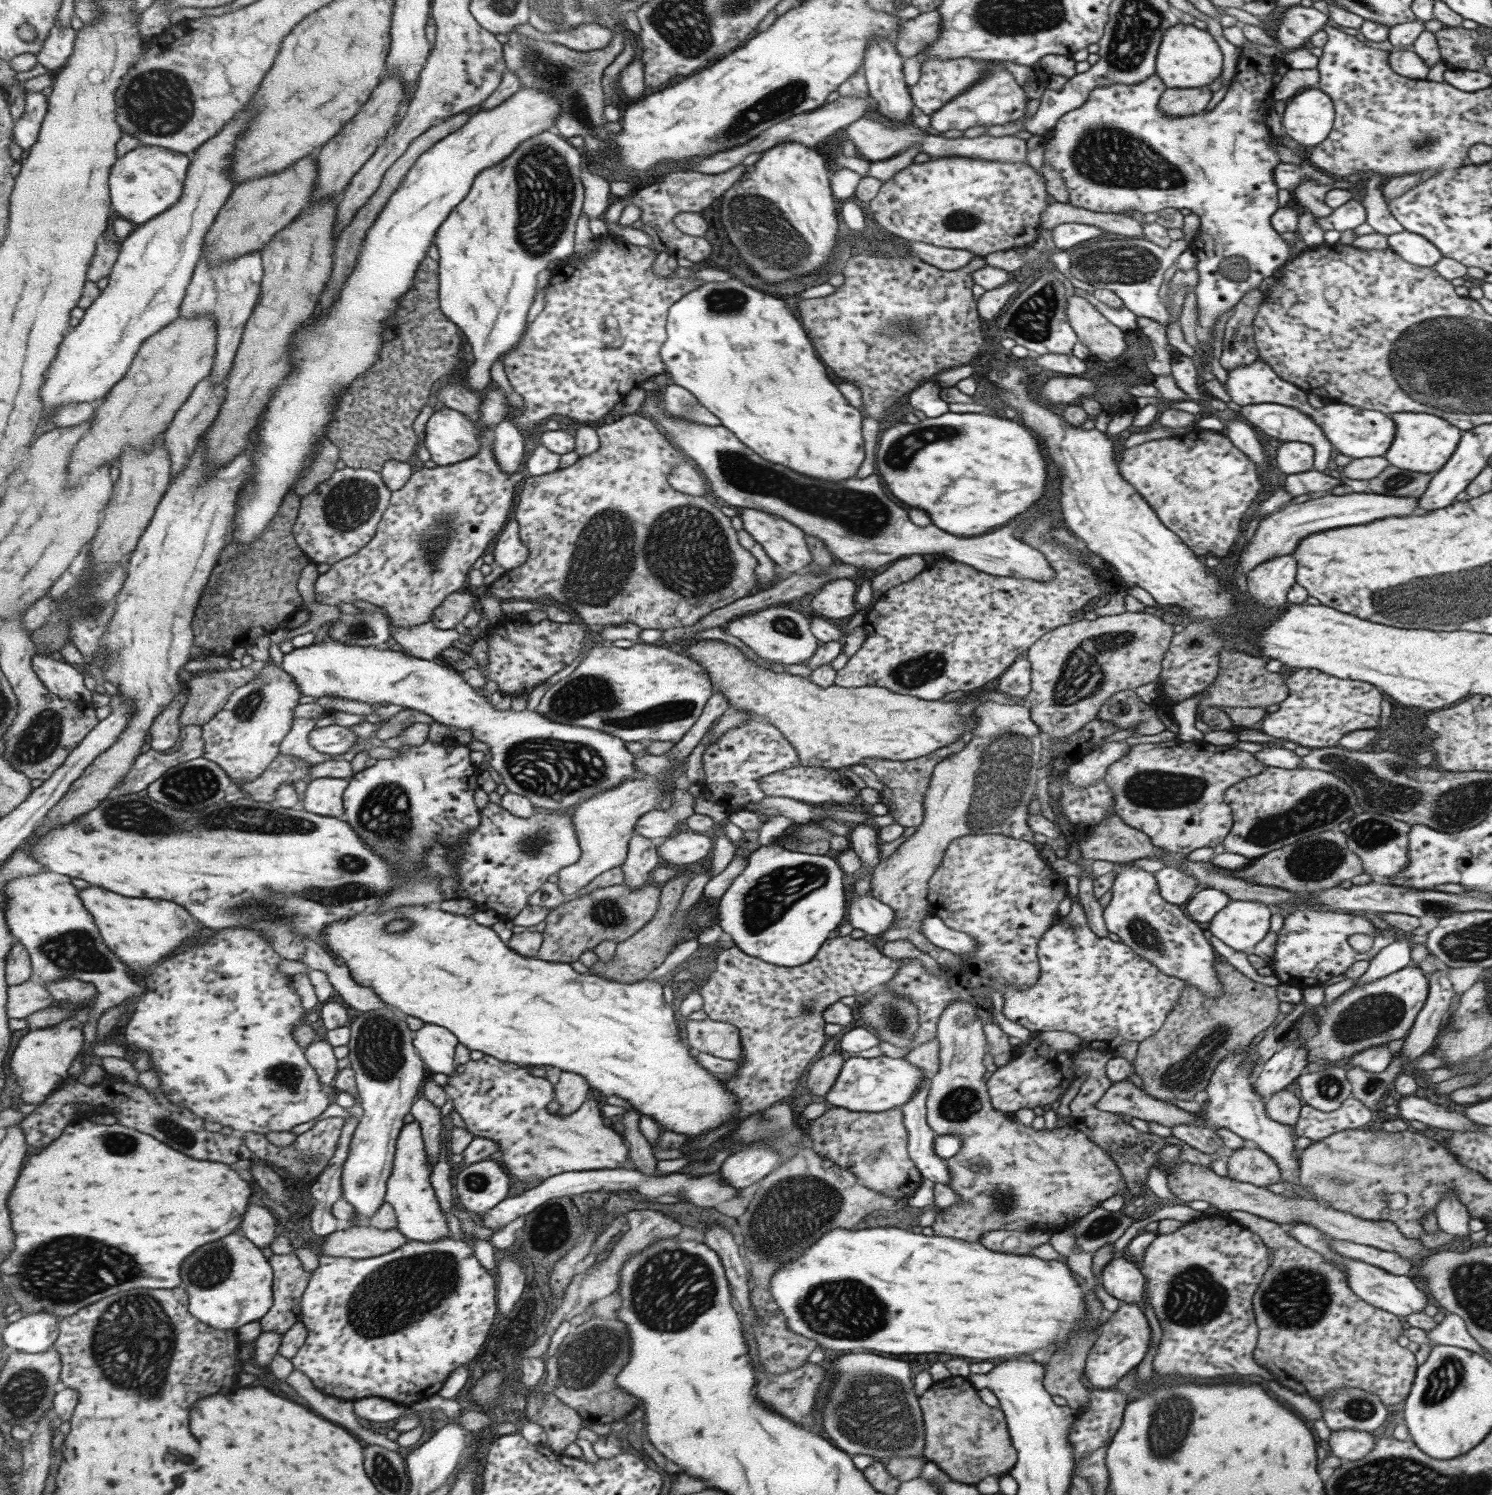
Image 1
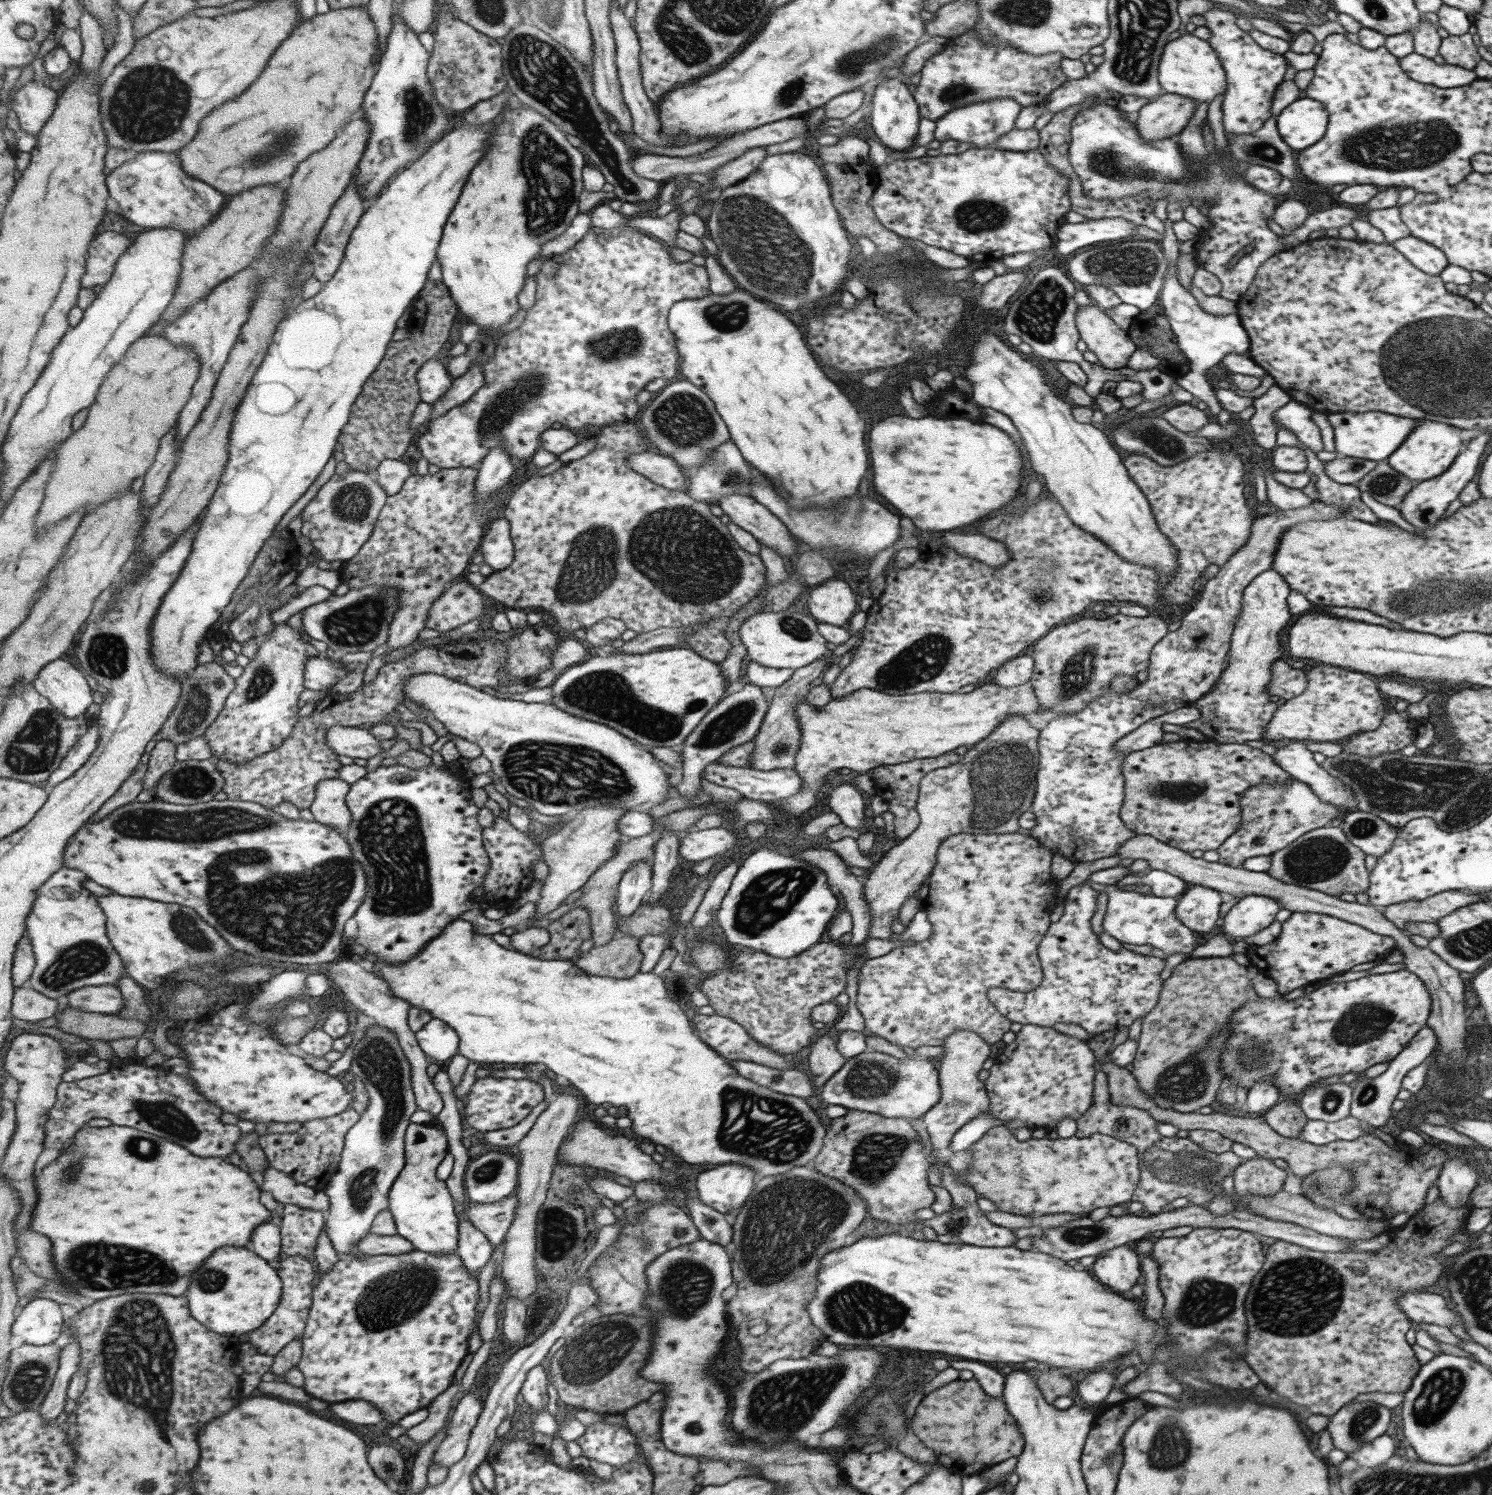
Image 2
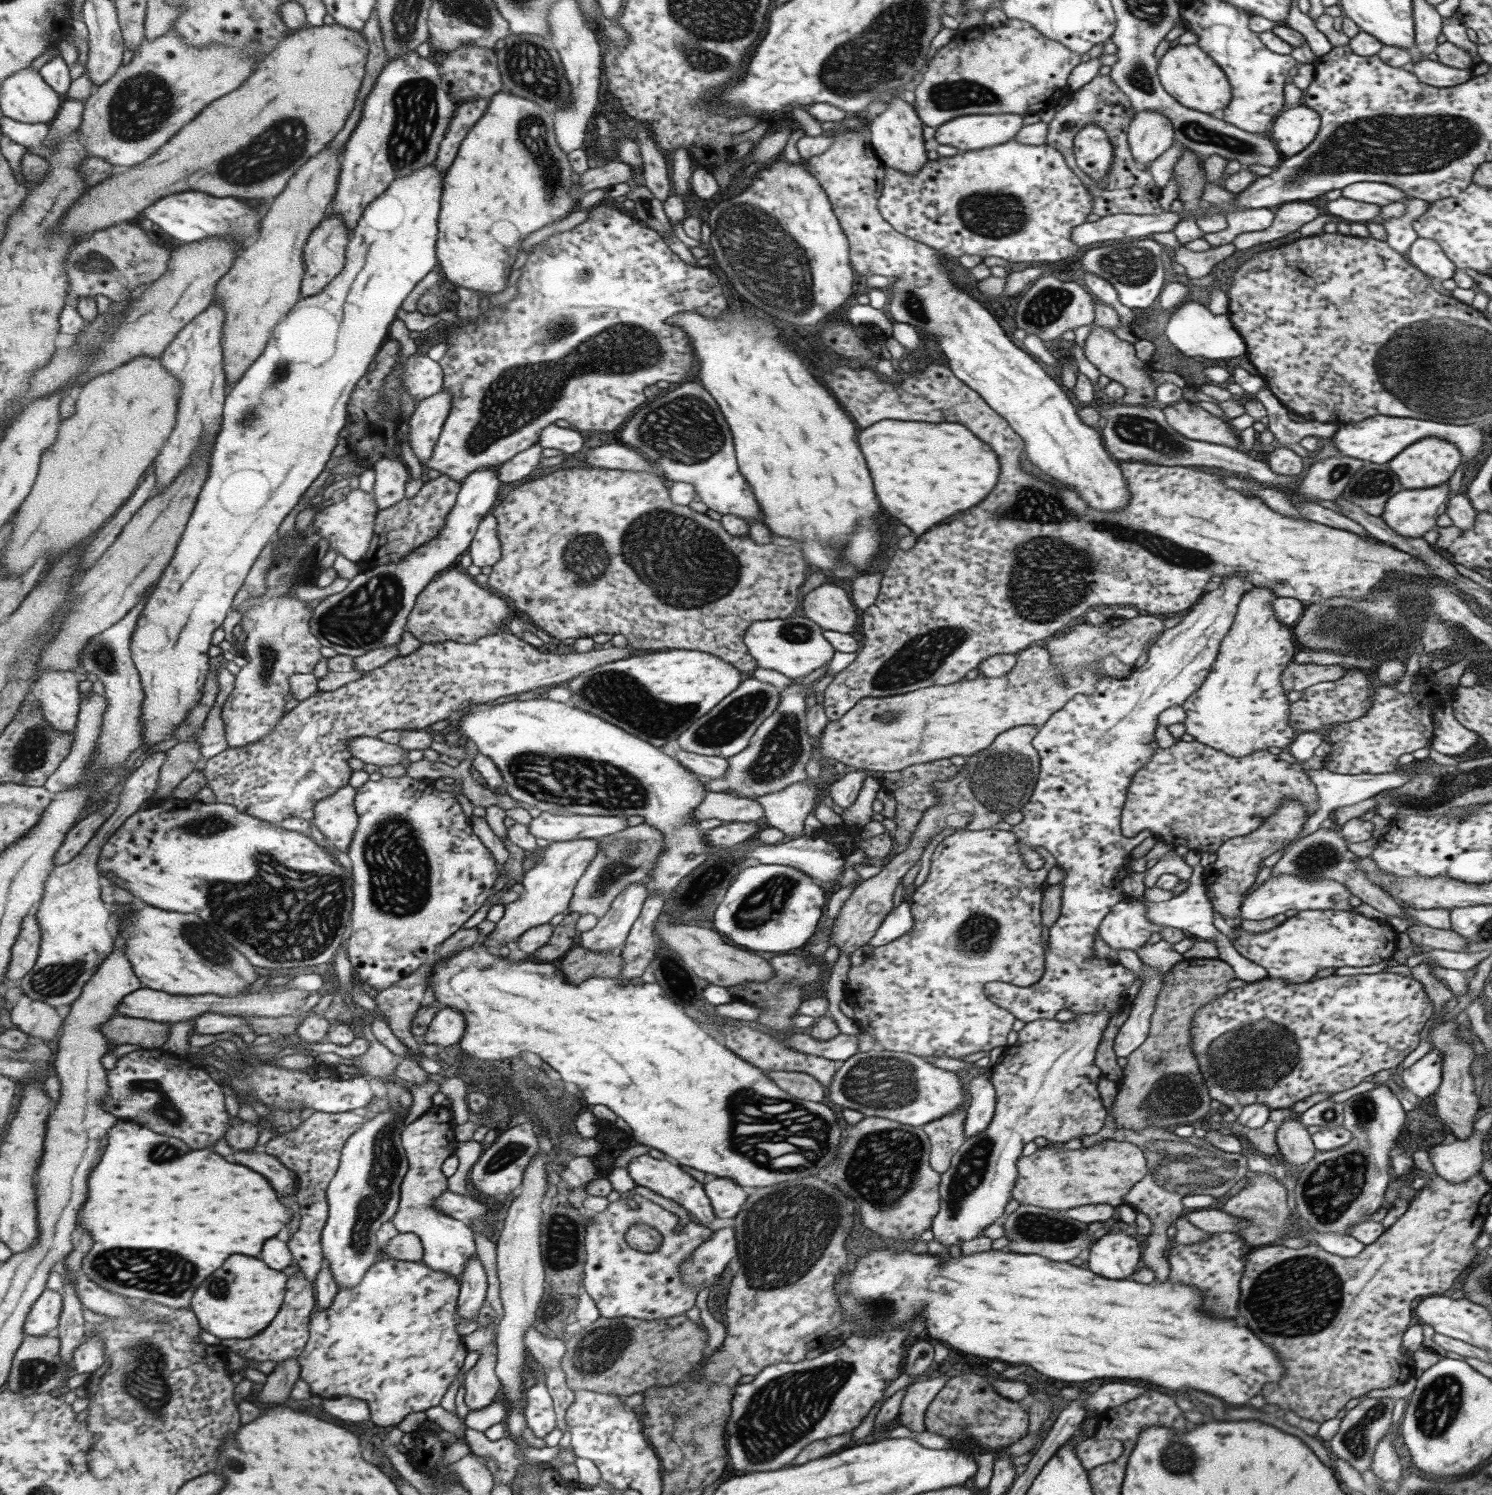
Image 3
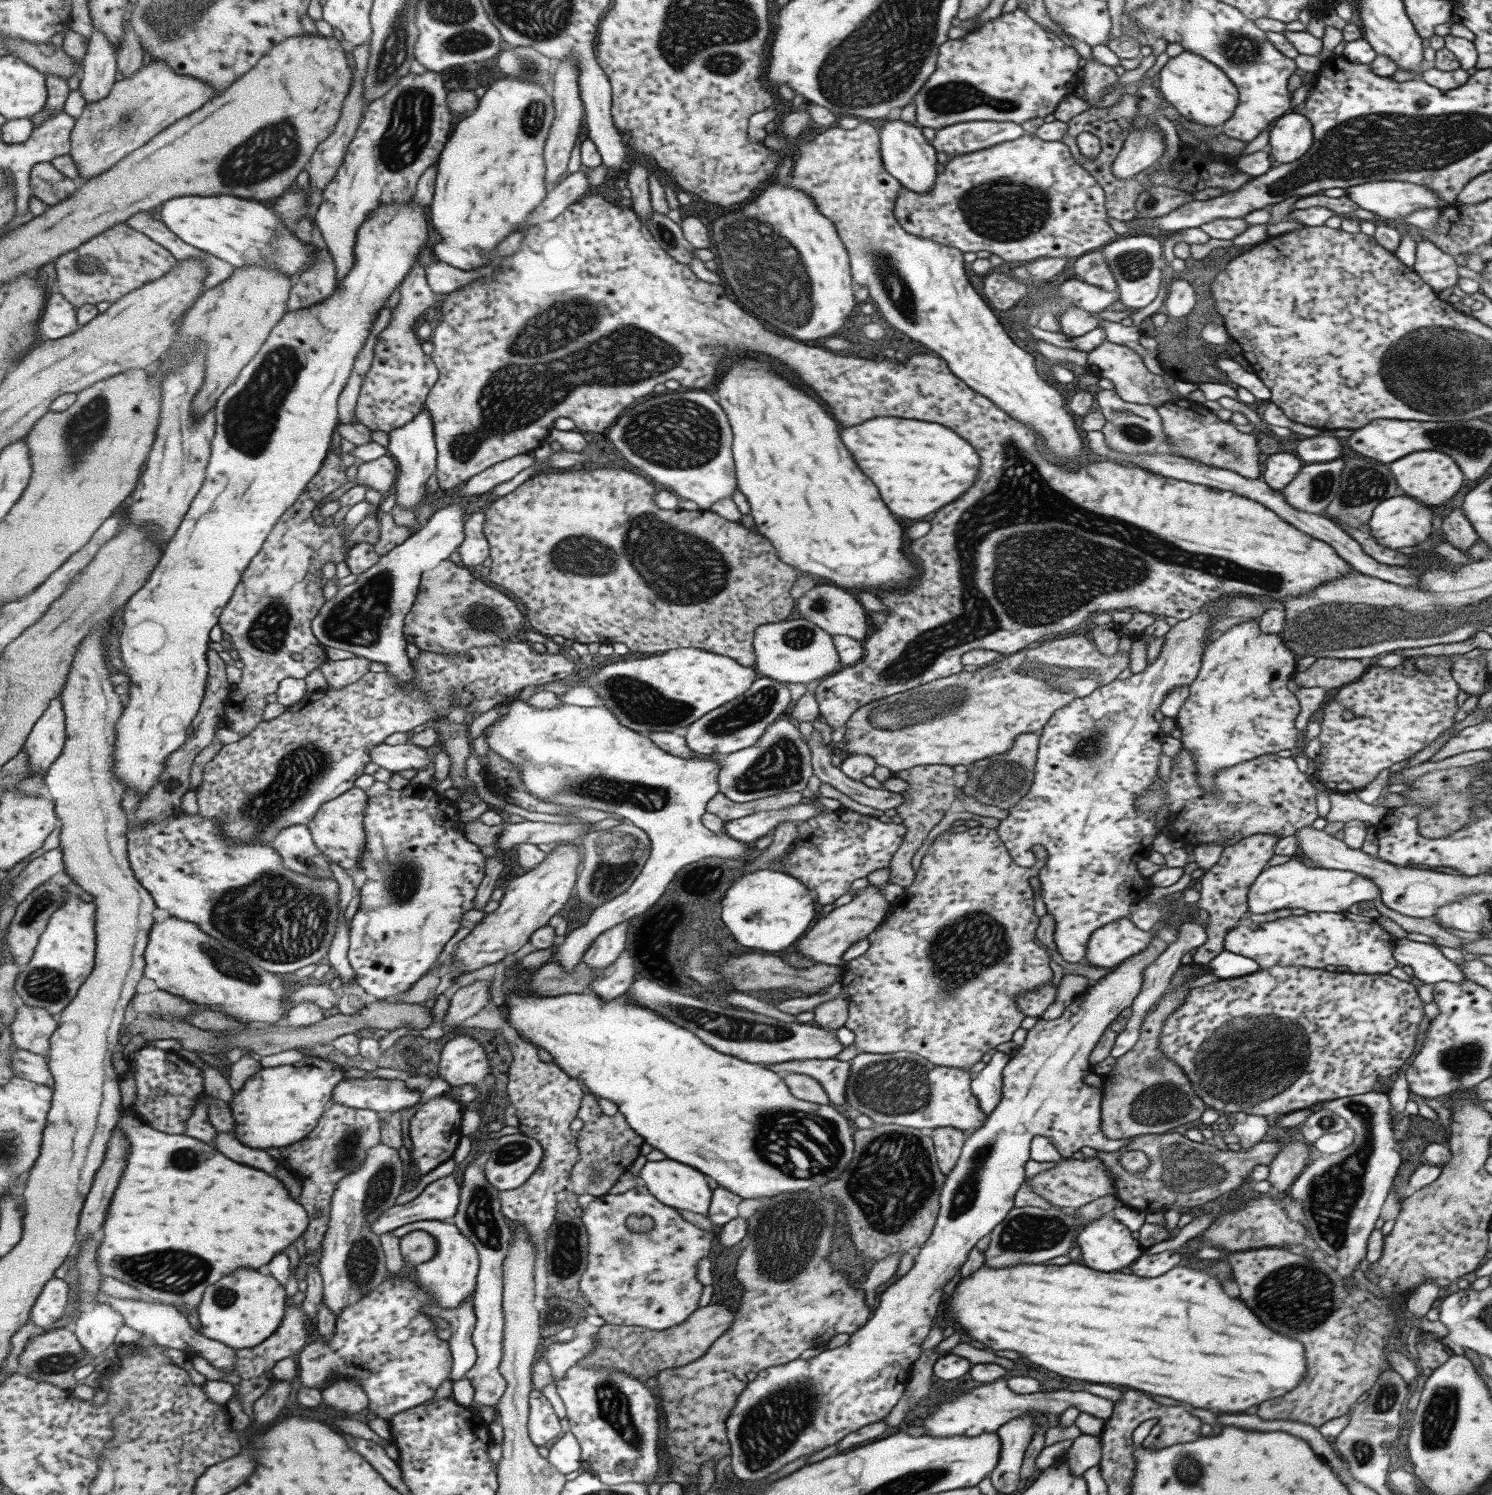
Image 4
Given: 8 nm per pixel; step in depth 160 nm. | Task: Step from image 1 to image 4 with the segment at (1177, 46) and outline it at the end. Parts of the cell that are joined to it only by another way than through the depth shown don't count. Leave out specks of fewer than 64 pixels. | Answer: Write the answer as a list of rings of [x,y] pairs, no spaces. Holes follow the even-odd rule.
[[[1182,51],[1169,57],[1159,71],[1158,89],[1162,97],[1181,116],[1206,127],[1215,127],[1227,122],[1237,106],[1238,92],[1227,75],[1198,54]]]

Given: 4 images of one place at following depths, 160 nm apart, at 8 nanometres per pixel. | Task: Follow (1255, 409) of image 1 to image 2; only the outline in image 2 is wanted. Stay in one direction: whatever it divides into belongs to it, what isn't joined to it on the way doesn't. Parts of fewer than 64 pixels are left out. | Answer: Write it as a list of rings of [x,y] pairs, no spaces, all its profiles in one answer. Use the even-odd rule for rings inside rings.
[[[1291,400],[1277,408],[1272,414],[1272,422],[1284,426],[1289,433],[1293,433],[1297,441],[1305,449],[1319,452],[1323,449],[1318,427],[1311,420],[1313,411],[1303,404]]]

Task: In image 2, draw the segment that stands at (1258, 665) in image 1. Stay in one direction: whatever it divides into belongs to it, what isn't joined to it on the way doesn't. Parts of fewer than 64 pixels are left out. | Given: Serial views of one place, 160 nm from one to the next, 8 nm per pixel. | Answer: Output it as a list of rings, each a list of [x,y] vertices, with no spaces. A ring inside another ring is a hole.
[[[1276,659],[1270,666],[1270,679],[1266,691],[1270,696],[1278,696],[1284,700],[1298,695],[1306,685],[1305,668],[1295,669],[1289,661]]]

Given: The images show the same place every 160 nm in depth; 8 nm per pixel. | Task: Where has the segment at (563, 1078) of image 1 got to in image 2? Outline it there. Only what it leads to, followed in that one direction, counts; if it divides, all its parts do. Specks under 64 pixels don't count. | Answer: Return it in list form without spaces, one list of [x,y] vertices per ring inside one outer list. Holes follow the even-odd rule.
[[[564,1083],[563,1089],[564,1091],[552,1097],[551,1103],[537,1117],[532,1129],[517,1146],[521,1160],[520,1184],[517,1190],[520,1202],[518,1202],[516,1219],[506,1236],[499,1280],[505,1284],[509,1296],[520,1298],[522,1301],[527,1300],[537,1290],[538,1218],[547,1200],[547,1190],[553,1178],[559,1145],[574,1124],[573,1118],[579,1108],[576,1097],[578,1092],[575,1088],[569,1083]]]

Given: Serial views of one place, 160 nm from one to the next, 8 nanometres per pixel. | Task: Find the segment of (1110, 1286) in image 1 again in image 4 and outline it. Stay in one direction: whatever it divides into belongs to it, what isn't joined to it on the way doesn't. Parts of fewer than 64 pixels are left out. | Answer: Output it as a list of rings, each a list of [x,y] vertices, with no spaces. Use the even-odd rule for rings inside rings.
[[[1111,1214],[1091,1222],[1081,1223],[1081,1229],[1076,1236],[1074,1245],[1080,1248],[1080,1256],[1083,1256],[1081,1262],[1087,1268],[1093,1268],[1099,1272],[1117,1272],[1117,1270],[1129,1266],[1142,1254],[1138,1240],[1133,1239],[1127,1227],[1116,1221]]]

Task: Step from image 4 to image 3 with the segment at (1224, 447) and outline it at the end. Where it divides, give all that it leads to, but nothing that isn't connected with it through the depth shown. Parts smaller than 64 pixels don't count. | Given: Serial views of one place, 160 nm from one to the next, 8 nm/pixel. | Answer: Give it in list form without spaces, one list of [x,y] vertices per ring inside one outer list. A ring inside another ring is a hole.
[[[1177,401],[1163,408],[1164,419],[1175,433],[1197,442],[1209,442],[1236,450],[1241,444],[1238,433],[1224,418],[1211,416],[1199,408],[1197,403]]]

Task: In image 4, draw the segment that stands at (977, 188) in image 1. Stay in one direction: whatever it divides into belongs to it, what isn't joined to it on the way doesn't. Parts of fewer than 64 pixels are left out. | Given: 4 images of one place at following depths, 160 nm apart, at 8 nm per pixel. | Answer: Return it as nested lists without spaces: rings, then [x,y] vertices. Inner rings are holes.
[[[1024,134],[1015,140],[1001,142],[1001,144],[987,147],[986,149],[977,149],[969,154],[962,154],[948,158],[947,163],[943,166],[943,172],[936,174],[933,186],[923,194],[907,190],[901,187],[896,194],[893,207],[893,216],[899,223],[899,226],[907,233],[934,240],[937,244],[950,246],[960,250],[961,252],[979,252],[979,250],[987,250],[990,254],[999,256],[1005,262],[1021,262],[1032,261],[1036,258],[1071,258],[1071,256],[1081,256],[1083,253],[1092,251],[1094,248],[1100,248],[1111,240],[1116,239],[1115,231],[1109,227],[1104,207],[1104,192],[1102,188],[1095,182],[1095,179],[1075,162],[1075,159],[1068,151],[1068,146],[1062,142],[1041,140],[1032,134]]]

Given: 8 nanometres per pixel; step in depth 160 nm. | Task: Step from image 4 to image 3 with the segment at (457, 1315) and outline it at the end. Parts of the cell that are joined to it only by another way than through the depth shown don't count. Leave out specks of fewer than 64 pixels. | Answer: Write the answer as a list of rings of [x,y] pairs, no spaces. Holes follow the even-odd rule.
[[[475,1255],[468,1260],[466,1269],[462,1272],[462,1292],[457,1300],[459,1316],[464,1320],[475,1318],[481,1311],[485,1311],[485,1298],[487,1298],[487,1270],[481,1258]]]

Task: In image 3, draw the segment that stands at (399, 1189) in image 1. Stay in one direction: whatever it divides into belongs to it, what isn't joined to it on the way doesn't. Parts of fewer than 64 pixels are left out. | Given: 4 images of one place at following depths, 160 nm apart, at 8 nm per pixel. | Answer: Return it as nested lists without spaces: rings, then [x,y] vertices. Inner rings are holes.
[[[433,1106],[419,1120],[407,1125],[402,1134],[402,1143],[405,1147],[410,1167],[406,1177],[403,1179],[401,1188],[400,1207],[398,1213],[394,1216],[394,1225],[401,1233],[415,1233],[422,1240],[424,1246],[423,1262],[432,1269],[445,1271],[457,1277],[462,1282],[462,1272],[466,1269],[466,1264],[471,1257],[477,1252],[475,1246],[475,1236],[473,1229],[467,1226],[466,1222],[456,1219],[443,1211],[440,1211],[434,1204],[442,1194],[447,1192],[448,1177],[441,1172],[443,1162],[453,1156],[457,1150],[455,1141],[455,1128],[457,1126],[455,1115],[451,1108],[444,1106]]]

